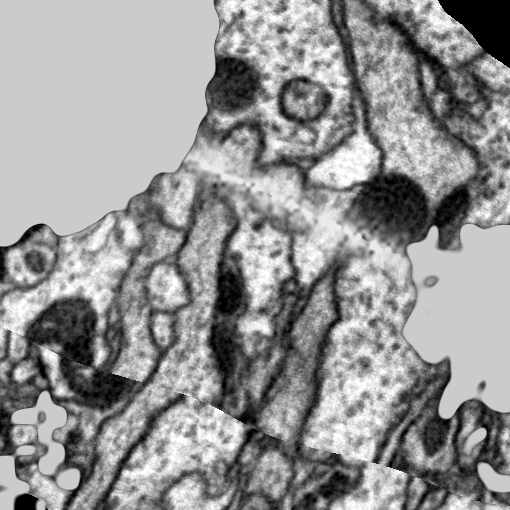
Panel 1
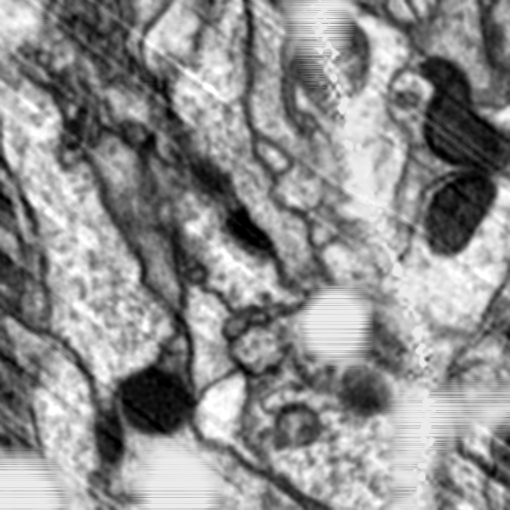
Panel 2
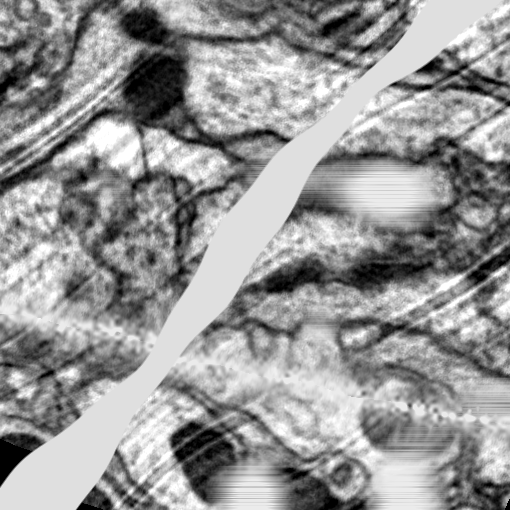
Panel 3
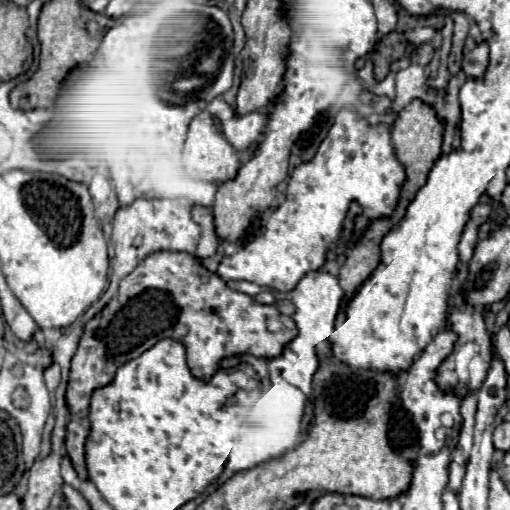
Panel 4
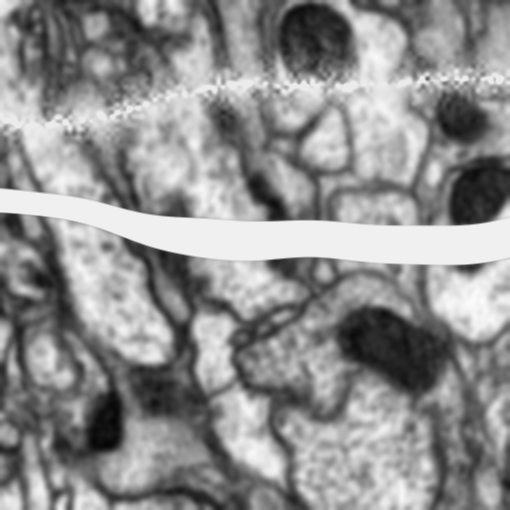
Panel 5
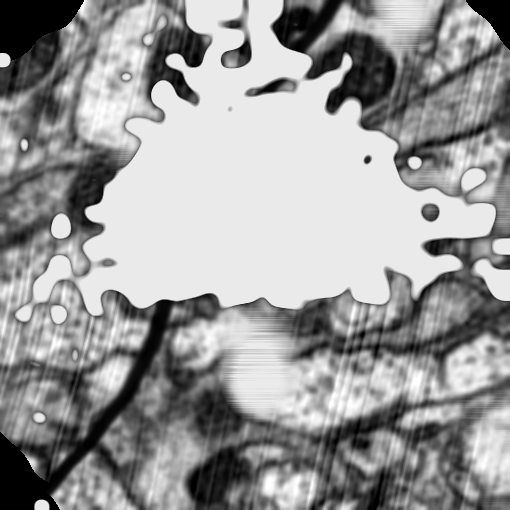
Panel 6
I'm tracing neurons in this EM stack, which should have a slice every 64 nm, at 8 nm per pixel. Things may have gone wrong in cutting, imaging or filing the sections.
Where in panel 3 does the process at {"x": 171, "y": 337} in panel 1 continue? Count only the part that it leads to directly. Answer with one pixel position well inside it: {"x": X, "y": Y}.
{"x": 352, "y": 339}

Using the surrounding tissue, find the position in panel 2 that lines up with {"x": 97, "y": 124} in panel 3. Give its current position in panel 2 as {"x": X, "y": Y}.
{"x": 211, "y": 441}

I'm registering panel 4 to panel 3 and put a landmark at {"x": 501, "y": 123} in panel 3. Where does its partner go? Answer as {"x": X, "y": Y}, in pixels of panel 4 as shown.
{"x": 500, "y": 98}

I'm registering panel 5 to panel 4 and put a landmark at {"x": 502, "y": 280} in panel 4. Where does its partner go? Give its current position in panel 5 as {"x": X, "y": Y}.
{"x": 9, "y": 275}

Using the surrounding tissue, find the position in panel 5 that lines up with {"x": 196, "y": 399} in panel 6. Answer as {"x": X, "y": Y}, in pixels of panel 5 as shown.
{"x": 173, "y": 393}

